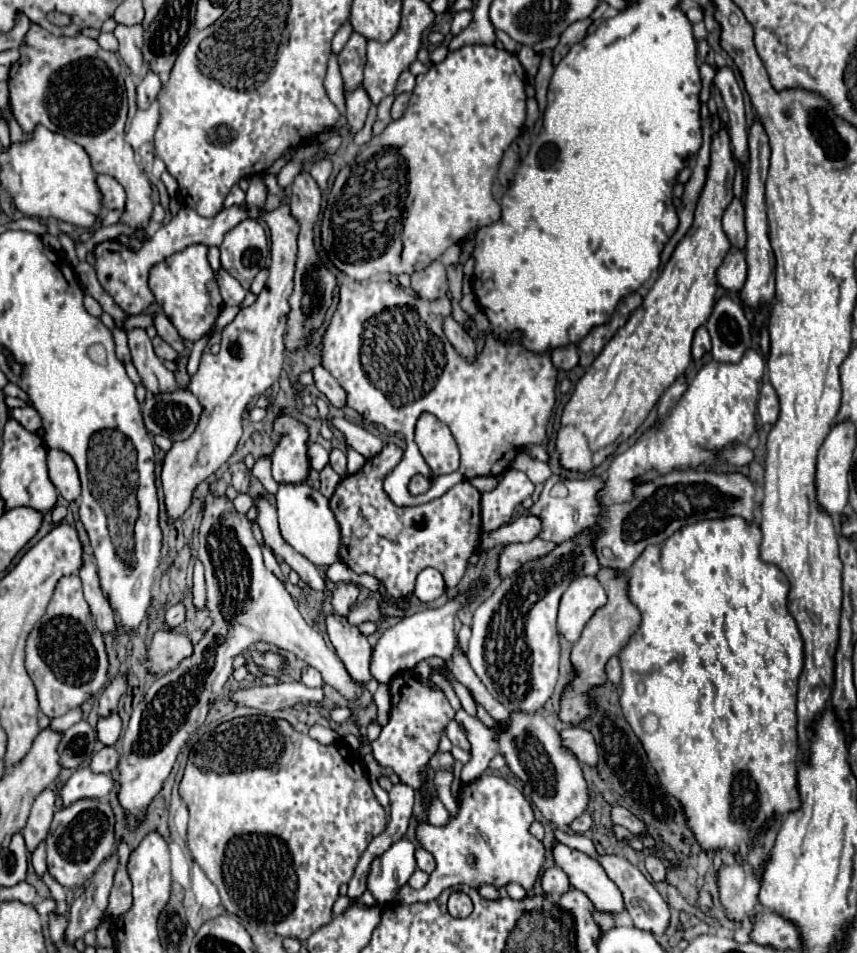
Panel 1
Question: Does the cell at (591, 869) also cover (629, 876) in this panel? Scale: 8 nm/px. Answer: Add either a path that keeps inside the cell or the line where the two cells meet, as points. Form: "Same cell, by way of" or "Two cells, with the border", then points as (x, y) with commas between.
Two cells, with the border (570, 845), (573, 849), (582, 851), (599, 861), (606, 870), (608, 877), (616, 884), (620, 893), (622, 893), (625, 909)

